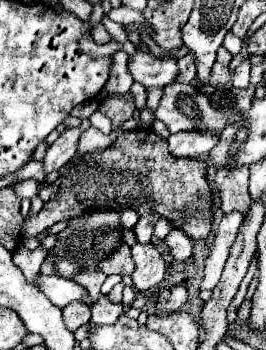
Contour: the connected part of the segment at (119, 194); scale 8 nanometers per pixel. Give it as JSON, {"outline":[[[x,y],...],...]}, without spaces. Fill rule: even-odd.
{"outline":[[[152,129],[126,131],[122,136],[118,136],[118,140],[110,148],[106,148],[102,152],[94,152],[94,154],[84,154],[82,162],[72,164],[72,168],[68,170],[68,176],[62,180],[60,188],[62,188],[62,194],[56,200],[46,202],[38,216],[28,216],[24,220],[22,232],[20,232],[22,236],[40,236],[52,224],[80,216],[84,210],[94,210],[94,208],[96,210],[132,208],[140,216],[148,216],[148,214],[156,212],[156,214],[172,220],[172,224],[178,230],[182,230],[186,236],[190,236],[192,240],[204,240],[210,234],[212,194],[210,194],[210,186],[206,182],[206,162],[194,160],[194,158],[170,156],[170,152],[166,148],[166,140],[158,138]]]}

